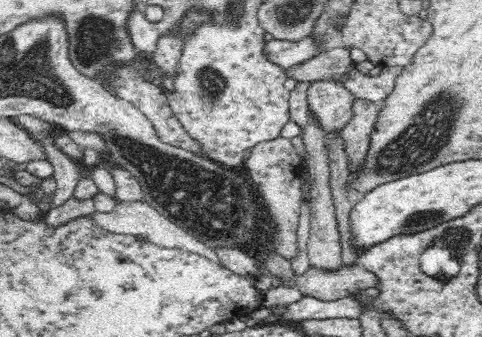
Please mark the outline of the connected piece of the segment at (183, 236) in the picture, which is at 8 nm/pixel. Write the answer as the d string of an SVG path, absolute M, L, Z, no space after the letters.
M119 201L116 206L108 212L94 211L88 216L93 221L94 226L103 228L103 230L112 232L113 234L126 234L131 236L143 236L148 242L158 246L158 248L178 248L188 250L192 254L200 254L216 264L222 264L221 259L213 249L200 242L196 237L192 236L188 231L176 226L168 218L164 218L151 204L146 201Z

